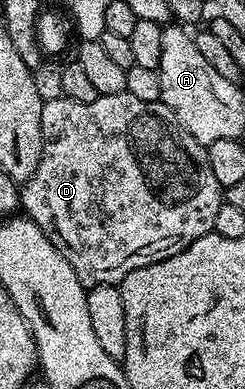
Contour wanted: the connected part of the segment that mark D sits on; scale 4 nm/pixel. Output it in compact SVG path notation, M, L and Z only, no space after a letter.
M99 94L95 100L80 102L61 97L59 100L51 100L41 107L41 131L43 132L43 152L39 156L39 168L35 168L35 176L23 183L20 187L20 209L24 211L32 222L39 224L39 228L49 237L51 244L59 248L61 255L75 268L75 276L79 276L81 283L91 286L112 286L120 284L127 276L127 272L135 272L135 268L143 268L147 264L155 264L159 260L167 260L183 248L190 246L195 240L199 240L205 234L213 233L215 224L215 212L219 212L223 201L223 187L215 175L211 172L211 164L207 164L207 152L204 146L200 146L175 120L171 108L159 102L139 100L130 94Z

